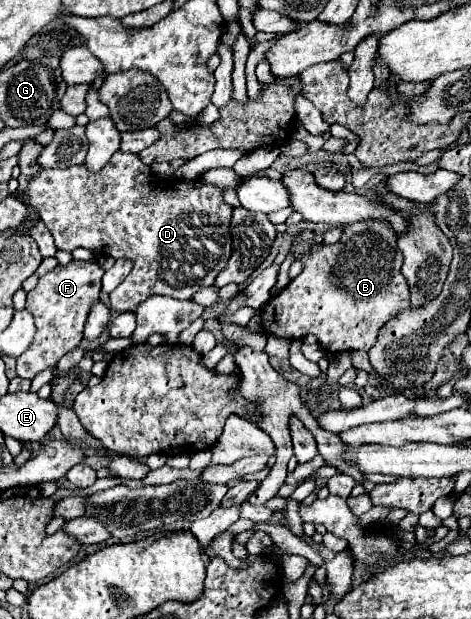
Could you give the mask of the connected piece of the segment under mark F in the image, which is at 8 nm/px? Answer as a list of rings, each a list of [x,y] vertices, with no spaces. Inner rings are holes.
[[[71,260],[67,266],[57,264],[51,272],[39,278],[37,286],[31,292],[27,292],[25,308],[33,314],[37,332],[33,336],[29,350],[25,350],[25,354],[17,358],[19,378],[31,380],[37,372],[49,366],[55,366],[69,350],[79,346],[83,338],[83,326],[87,320],[87,314],[93,302],[99,300],[101,278],[103,278],[103,268],[97,262]]]

